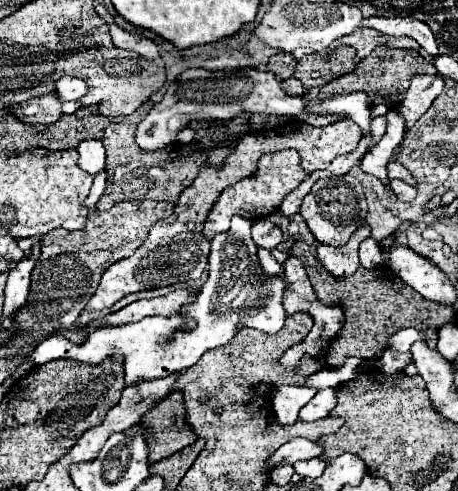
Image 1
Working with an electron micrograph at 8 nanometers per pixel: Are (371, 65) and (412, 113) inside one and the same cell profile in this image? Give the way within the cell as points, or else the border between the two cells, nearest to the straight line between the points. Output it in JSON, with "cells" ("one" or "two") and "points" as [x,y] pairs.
{"cells":"two","points":[[397,108],[404,101],[406,92],[408,91],[410,85],[410,80],[416,74],[434,75],[437,73]]}

